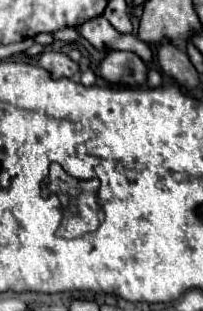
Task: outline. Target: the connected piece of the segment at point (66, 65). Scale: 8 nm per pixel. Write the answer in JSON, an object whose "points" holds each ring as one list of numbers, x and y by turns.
{"points":[[46,51,38,57,38,65,44,65,44,69,52,69,52,77,74,77,78,73,78,63,64,53]]}

